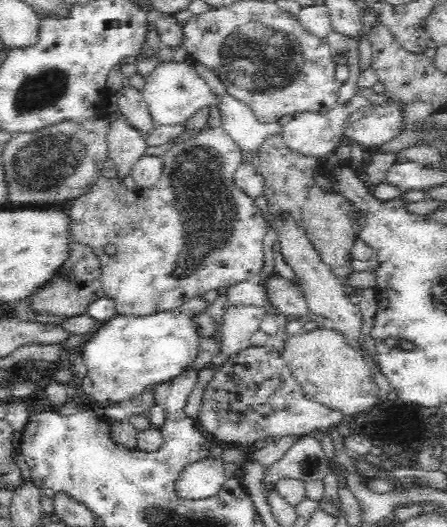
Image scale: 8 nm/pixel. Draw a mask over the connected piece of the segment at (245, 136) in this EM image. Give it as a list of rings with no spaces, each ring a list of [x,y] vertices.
[[[230,94],[220,96],[219,110],[224,131],[236,142],[245,159],[259,160],[262,144],[272,134],[280,133],[278,123],[262,123],[252,110]]]

